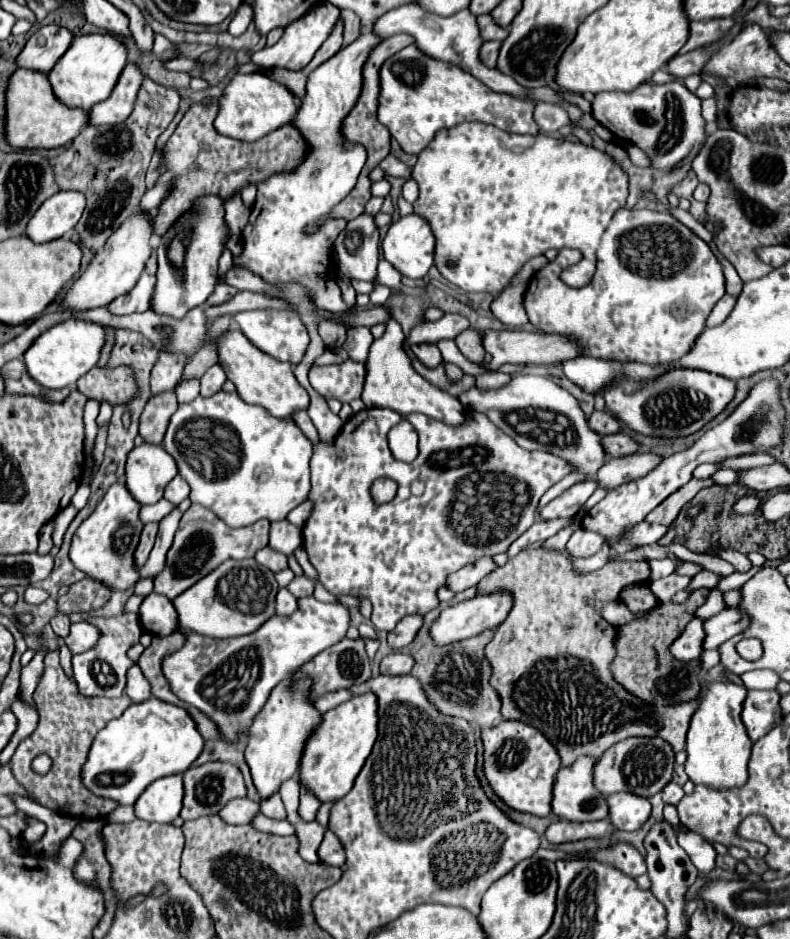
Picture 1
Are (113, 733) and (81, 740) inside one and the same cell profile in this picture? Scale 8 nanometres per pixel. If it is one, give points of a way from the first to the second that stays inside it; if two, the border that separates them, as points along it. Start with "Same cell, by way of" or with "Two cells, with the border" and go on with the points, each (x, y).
Two cells, with the border (81, 780), (81, 768), (88, 758), (90, 747), (96, 735), (103, 730), (106, 723), (120, 717), (132, 704)

